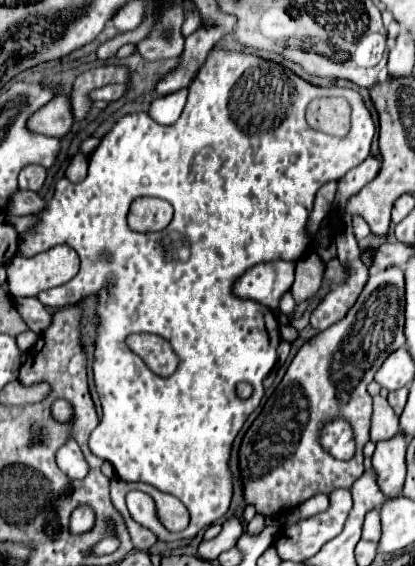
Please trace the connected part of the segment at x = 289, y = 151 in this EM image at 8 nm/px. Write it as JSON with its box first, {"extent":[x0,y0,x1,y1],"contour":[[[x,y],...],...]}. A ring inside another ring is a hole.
{"extent":[20,45,376,541],"contour":[[[214,45],[210,49],[204,65],[200,67],[196,79],[188,87],[188,101],[186,101],[184,111],[182,111],[182,115],[180,115],[180,119],[176,123],[160,125],[148,113],[128,113],[122,119],[118,119],[114,123],[114,127],[102,137],[96,151],[90,155],[86,179],[82,183],[70,183],[68,179],[60,179],[56,183],[54,195],[48,201],[46,209],[36,213],[36,225],[30,231],[20,235],[20,253],[22,255],[36,255],[36,253],[42,253],[42,251],[46,251],[46,249],[50,249],[54,245],[60,245],[60,243],[70,245],[80,255],[80,273],[66,285],[42,291],[38,295],[38,299],[48,307],[60,308],[78,303],[82,299],[90,297],[90,295],[98,297],[98,305],[96,305],[98,327],[96,327],[96,343],[94,343],[94,385],[96,385],[96,391],[98,391],[98,397],[100,397],[100,403],[102,403],[102,419],[100,419],[100,425],[92,431],[88,445],[90,445],[90,451],[94,455],[98,455],[100,459],[106,459],[106,461],[110,461],[114,465],[114,469],[116,469],[116,473],[118,473],[118,477],[122,481],[150,483],[150,485],[158,487],[160,491],[178,497],[186,505],[186,509],[190,511],[190,525],[180,533],[172,533],[172,531],[164,529],[162,525],[158,529],[152,527],[152,531],[158,535],[160,541],[192,539],[196,533],[206,529],[210,523],[214,523],[216,519],[220,519],[228,511],[228,505],[230,505],[230,499],[232,499],[232,481],[230,481],[230,471],[228,471],[230,447],[232,447],[234,437],[242,429],[246,417],[258,407],[258,403],[260,403],[260,399],[264,395],[262,379],[270,373],[270,369],[276,363],[276,347],[278,347],[278,343],[282,339],[278,319],[266,305],[234,295],[232,287],[234,287],[236,279],[242,277],[250,267],[254,267],[258,263],[274,261],[274,259],[284,259],[284,261],[294,263],[294,261],[300,261],[308,251],[316,249],[318,232],[314,235],[308,233],[308,218],[312,213],[316,191],[326,181],[340,179],[340,175],[344,175],[346,171],[350,171],[352,167],[356,167],[358,163],[362,163],[368,157],[370,143],[372,143],[372,137],[374,137],[374,129],[376,127],[374,127],[372,115],[370,115],[368,107],[364,105],[364,99],[362,99],[362,95],[358,91],[348,89],[348,87],[316,87],[316,85],[304,81],[302,77],[298,77],[294,71],[290,71],[290,69],[278,65],[278,63],[266,61],[266,59],[256,57],[252,53],[242,53],[242,51],[234,51],[234,49]],[[326,95],[342,95],[342,97],[346,97],[350,101],[350,105],[352,105],[352,129],[350,129],[348,137],[326,135],[322,131],[312,129],[306,123],[306,119],[304,119],[306,105],[312,99],[326,97]],[[142,195],[166,199],[174,207],[174,217],[172,217],[168,227],[164,227],[162,231],[152,231],[152,233],[130,231],[130,227],[126,225],[128,207],[136,197],[142,197]],[[130,333],[154,333],[154,335],[160,335],[160,337],[168,339],[174,353],[180,359],[178,369],[174,371],[174,375],[170,375],[168,379],[162,379],[160,375],[152,373],[136,353],[130,353],[130,349],[126,345],[126,337]],[[238,383],[250,383],[254,387],[254,391],[252,391],[252,395],[248,399],[238,397],[238,393],[236,393]]]}

